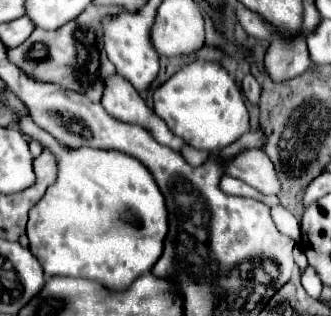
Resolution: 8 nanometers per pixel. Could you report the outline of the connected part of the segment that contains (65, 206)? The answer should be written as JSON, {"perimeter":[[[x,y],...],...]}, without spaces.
{"perimeter":[[[17,114],[17,128],[37,140],[43,148],[51,150],[57,160],[57,180],[47,188],[43,200],[29,212],[27,236],[33,256],[41,262],[45,274],[51,276],[71,276],[97,280],[113,292],[125,290],[135,278],[149,272],[163,252],[163,238],[167,234],[167,208],[163,194],[159,192],[149,170],[133,156],[115,150],[97,148],[67,148],[57,142],[49,132],[37,128],[33,120],[25,114]]]}

